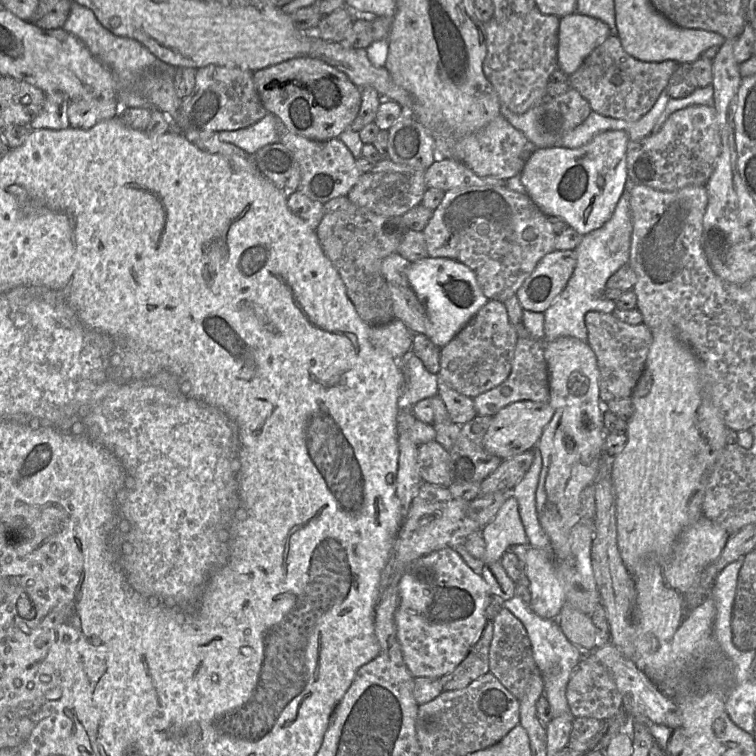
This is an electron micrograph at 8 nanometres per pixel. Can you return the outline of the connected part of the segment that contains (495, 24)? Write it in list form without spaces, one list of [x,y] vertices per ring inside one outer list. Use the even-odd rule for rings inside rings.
[[[535,7],[526,15],[512,13],[505,20],[492,19],[485,24],[487,46],[487,55],[483,63],[485,76],[492,83],[500,104],[516,114],[526,113],[548,95],[546,87],[549,76],[559,69],[557,61],[559,20],[557,16],[543,14]]]

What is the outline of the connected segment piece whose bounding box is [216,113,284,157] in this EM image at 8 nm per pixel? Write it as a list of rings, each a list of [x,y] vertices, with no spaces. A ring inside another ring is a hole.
[[[266,114],[257,123],[243,129],[216,132],[222,141],[231,143],[252,157],[262,147],[279,143],[283,122],[277,117]]]

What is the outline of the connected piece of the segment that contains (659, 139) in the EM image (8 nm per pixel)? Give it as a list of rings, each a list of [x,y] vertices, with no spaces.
[[[693,105],[671,114],[660,131],[639,141],[629,141],[626,151],[629,180],[658,191],[706,186],[721,152],[721,136],[713,106]]]

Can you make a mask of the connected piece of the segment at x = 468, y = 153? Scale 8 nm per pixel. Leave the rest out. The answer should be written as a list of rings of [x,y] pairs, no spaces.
[[[498,115],[481,130],[459,138],[456,143],[456,156],[457,160],[480,176],[507,180],[520,175],[535,149],[521,131],[513,127],[502,115]]]

